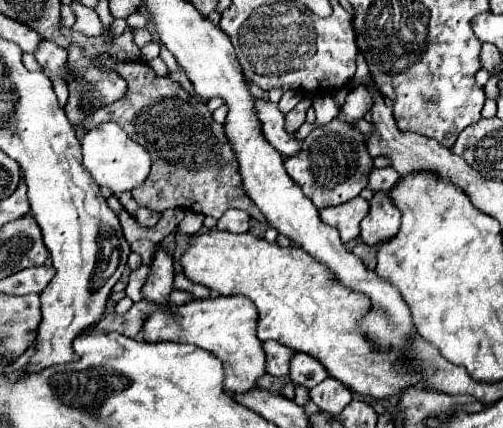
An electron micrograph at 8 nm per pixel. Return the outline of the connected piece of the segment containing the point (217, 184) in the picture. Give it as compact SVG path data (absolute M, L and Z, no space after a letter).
M104 54L102 62L112 66L128 82L128 90L120 100L94 112L84 126L90 130L104 122L114 122L122 126L122 130L134 142L152 154L150 178L146 178L146 182L132 192L140 206L156 212L164 212L168 208L186 208L214 218L220 218L230 208L238 208L248 212L252 218L266 222L258 206L254 206L254 202L242 190L238 162L230 150L230 144L226 142L224 126L212 120L212 112L208 112L204 102L190 96L172 78L156 76L154 70L142 60L112 62Z

